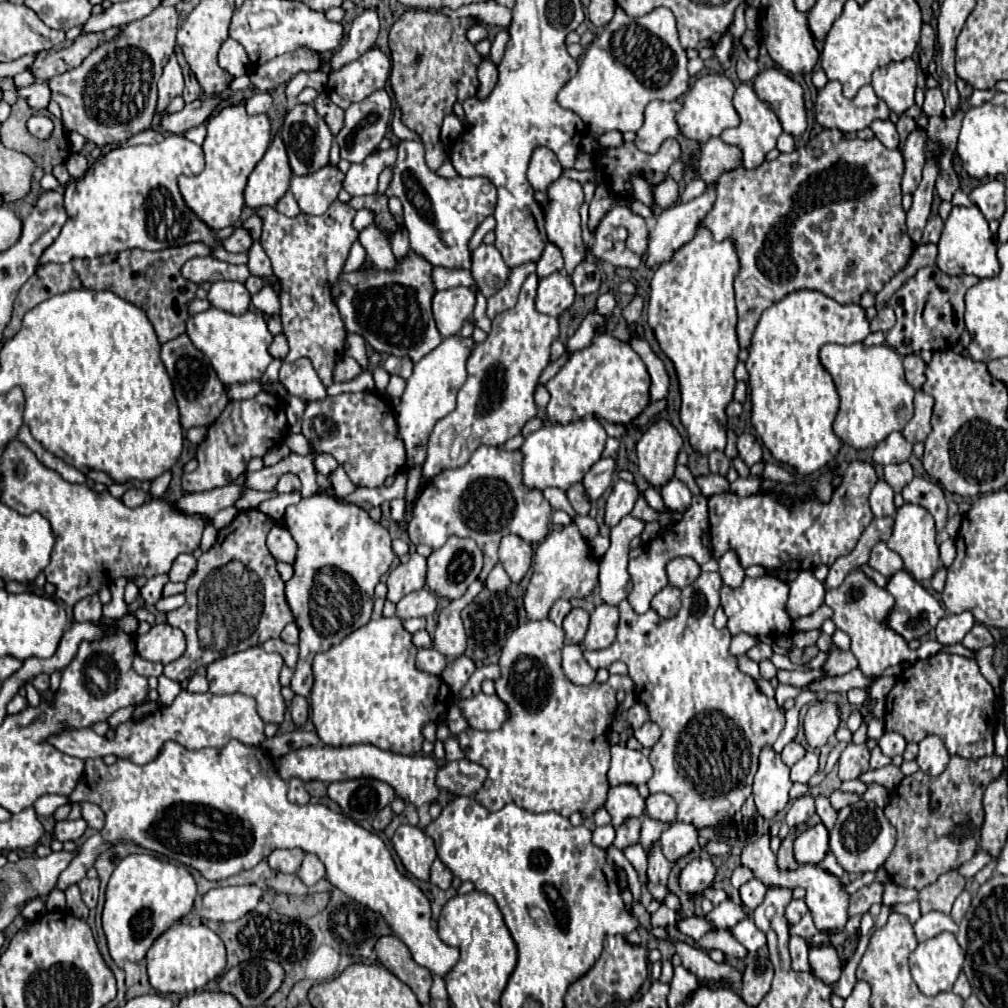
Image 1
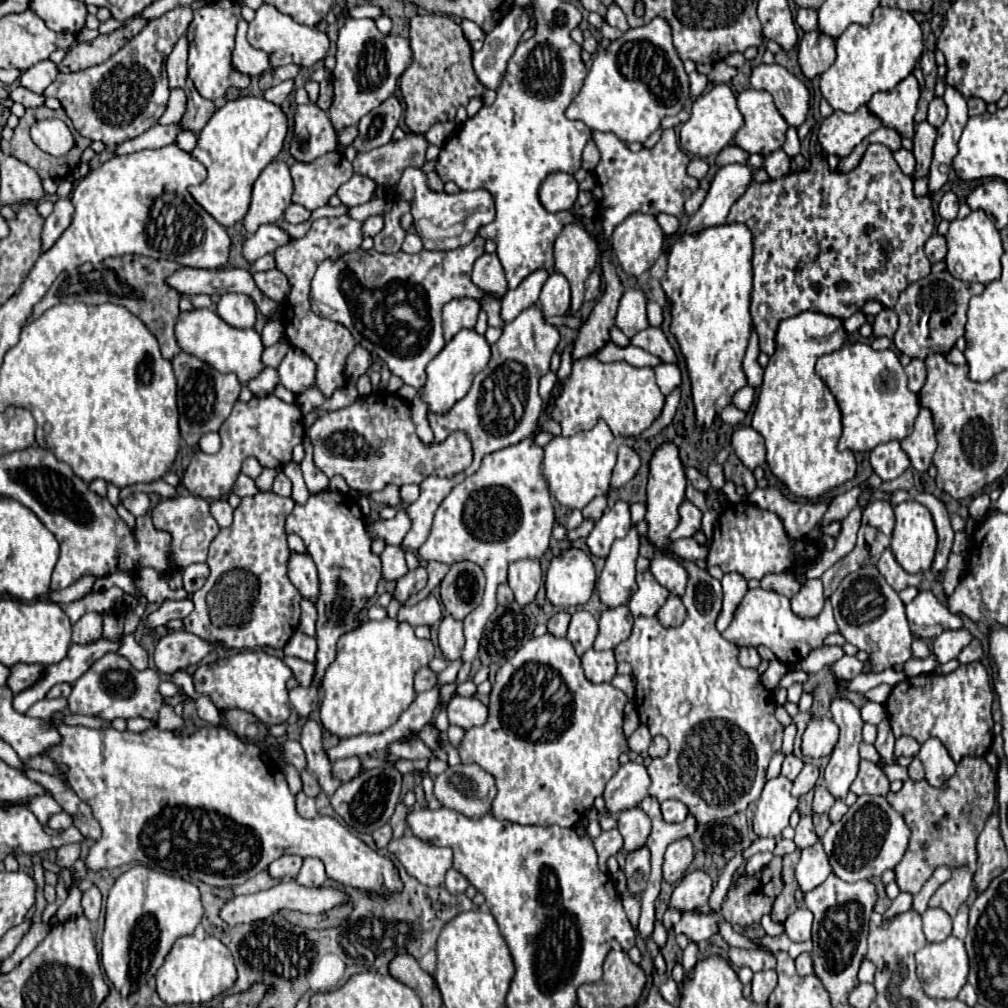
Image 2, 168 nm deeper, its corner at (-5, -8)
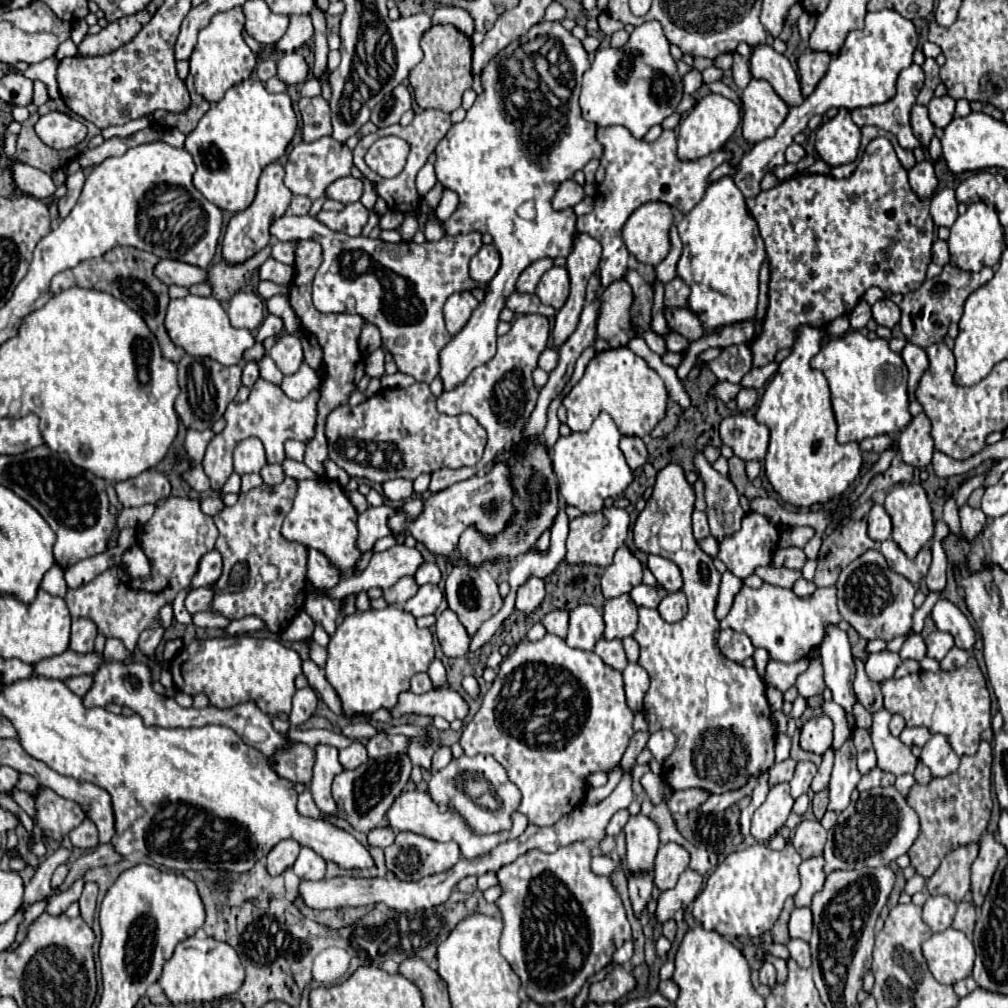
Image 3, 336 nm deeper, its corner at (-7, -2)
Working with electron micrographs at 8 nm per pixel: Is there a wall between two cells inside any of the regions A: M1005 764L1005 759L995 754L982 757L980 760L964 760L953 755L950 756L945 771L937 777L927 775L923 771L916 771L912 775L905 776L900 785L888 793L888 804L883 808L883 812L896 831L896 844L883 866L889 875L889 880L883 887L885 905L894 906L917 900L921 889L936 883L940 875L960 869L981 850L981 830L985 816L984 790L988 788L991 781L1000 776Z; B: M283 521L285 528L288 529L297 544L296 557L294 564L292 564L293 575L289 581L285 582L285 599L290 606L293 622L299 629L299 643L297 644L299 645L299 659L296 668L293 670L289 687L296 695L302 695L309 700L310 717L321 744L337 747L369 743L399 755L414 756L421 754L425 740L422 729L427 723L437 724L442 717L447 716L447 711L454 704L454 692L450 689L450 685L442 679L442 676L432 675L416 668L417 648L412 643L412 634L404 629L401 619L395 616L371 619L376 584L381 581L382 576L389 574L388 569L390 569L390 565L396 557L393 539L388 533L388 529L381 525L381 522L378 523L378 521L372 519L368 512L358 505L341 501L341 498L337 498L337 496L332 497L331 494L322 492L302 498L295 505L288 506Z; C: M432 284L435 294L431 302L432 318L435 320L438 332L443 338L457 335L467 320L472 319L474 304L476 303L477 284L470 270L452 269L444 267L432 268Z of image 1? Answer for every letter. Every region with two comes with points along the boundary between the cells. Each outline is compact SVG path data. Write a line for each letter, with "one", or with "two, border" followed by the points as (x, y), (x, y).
A: two, border (889, 880), (901, 886), (914, 888), (918, 892)
B: two, border (371, 619), (313, 657), (313, 683), (308, 698)
C: two, border (475, 289), (470, 286), (459, 285), (435, 290)

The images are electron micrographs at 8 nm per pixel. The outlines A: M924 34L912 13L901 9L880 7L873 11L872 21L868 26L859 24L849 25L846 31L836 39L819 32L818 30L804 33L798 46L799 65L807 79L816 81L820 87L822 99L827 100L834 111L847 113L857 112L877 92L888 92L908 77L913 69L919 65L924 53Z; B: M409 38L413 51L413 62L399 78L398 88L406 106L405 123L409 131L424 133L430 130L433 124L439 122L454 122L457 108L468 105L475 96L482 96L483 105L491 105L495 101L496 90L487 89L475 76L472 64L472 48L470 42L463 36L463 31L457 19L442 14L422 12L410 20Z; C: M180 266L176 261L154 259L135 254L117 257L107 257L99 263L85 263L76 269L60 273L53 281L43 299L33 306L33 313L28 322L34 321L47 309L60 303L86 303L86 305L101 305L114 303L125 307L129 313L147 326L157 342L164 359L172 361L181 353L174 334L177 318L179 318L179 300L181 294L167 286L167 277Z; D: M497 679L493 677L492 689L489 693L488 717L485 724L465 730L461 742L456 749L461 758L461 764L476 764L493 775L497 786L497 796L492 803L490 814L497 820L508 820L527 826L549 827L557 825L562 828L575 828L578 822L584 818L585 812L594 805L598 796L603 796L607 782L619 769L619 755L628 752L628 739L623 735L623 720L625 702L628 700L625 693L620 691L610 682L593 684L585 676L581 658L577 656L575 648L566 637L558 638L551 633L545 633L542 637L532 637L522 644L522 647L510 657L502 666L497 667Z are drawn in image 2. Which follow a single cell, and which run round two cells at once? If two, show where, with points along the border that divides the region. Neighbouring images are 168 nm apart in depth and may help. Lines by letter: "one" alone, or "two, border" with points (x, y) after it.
A: two, border (836, 40), (834, 42), (834, 61), (816, 81)
B: one
C: one
D: one

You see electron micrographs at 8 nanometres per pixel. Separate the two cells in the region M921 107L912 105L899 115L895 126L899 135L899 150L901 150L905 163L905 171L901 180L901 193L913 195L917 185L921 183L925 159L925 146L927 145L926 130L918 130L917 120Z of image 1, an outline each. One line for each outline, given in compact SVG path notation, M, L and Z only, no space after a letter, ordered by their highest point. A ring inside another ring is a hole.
M912 105L909 109L906 109L904 113L899 115L899 119L895 122L895 126L899 135L899 150L902 150L904 147L904 142L906 142L906 138L910 136L910 133L917 129L917 120L921 113L921 107L918 105Z
M914 129L906 138L901 153L904 158L905 171L901 180L901 193L913 195L917 185L921 183L925 159L925 146L927 145L926 130Z

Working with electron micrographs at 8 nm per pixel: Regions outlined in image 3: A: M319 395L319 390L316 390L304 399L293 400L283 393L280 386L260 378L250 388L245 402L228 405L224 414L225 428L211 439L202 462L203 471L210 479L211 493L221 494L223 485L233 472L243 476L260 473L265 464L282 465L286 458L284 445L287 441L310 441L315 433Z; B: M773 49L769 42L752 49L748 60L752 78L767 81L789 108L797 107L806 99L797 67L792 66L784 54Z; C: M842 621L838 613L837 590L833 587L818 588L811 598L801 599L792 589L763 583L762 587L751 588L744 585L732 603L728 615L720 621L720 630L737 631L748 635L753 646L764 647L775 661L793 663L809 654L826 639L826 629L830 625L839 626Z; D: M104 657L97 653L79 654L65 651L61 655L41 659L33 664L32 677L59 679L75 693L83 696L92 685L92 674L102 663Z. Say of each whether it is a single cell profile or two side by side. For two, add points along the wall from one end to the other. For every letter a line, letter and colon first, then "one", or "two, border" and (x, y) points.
A: two, border (267, 463), (263, 442), (256, 436), (248, 436), (232, 453), (234, 471)
B: one
C: one
D: two, border (91, 676), (88, 674), (77, 674), (70, 676), (64, 682)

